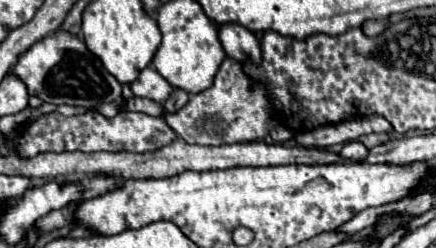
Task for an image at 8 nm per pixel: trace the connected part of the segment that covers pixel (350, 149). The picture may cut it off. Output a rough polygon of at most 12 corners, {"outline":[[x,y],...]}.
{"outline":[[360,141],[342,147],[342,157],[362,161],[368,149]]}

